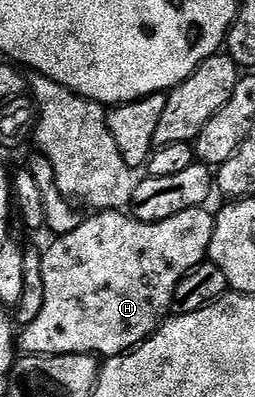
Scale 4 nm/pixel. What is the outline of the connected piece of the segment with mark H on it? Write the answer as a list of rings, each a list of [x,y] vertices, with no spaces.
[[[204,207],[182,211],[182,215],[158,223],[142,223],[124,211],[96,211],[85,216],[70,235],[56,237],[40,258],[44,284],[42,312],[34,323],[23,326],[24,334],[21,332],[18,337],[19,348],[28,355],[57,357],[91,353],[104,359],[132,352],[169,316],[174,291],[181,279],[191,269],[205,264],[216,222],[208,211]]]

